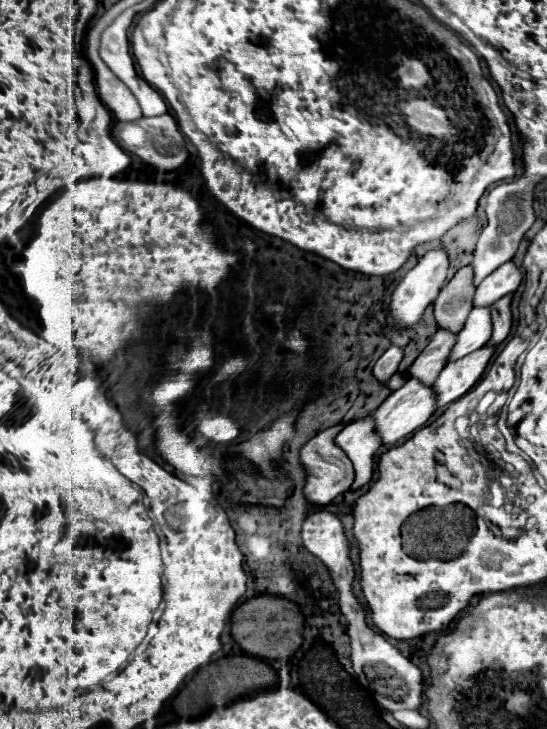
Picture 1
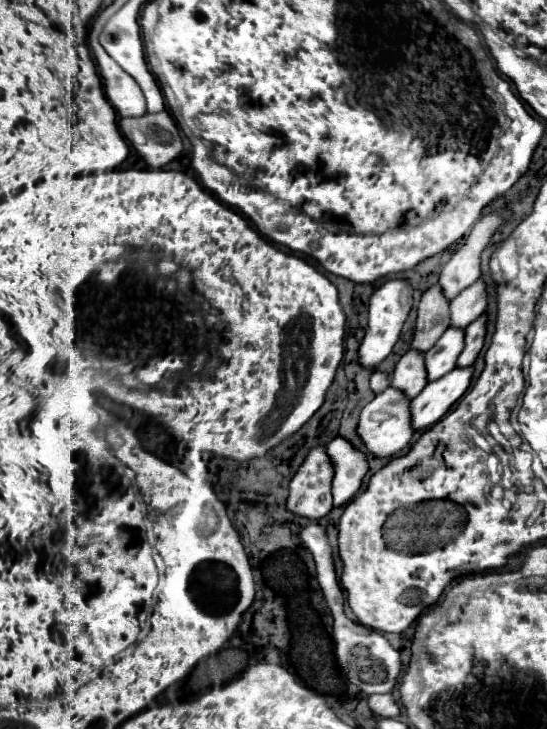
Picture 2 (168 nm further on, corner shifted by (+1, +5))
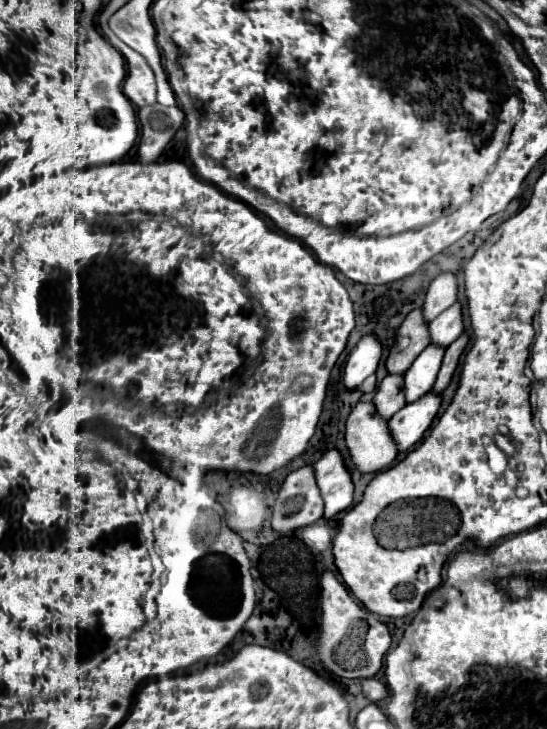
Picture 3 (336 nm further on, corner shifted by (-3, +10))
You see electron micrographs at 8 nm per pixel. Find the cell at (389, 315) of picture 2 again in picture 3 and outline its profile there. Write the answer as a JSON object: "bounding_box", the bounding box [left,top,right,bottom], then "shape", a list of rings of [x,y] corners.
{"bounding_box":[343,334,381,392],"shape":[[[373,334],[363,336],[345,362],[345,368],[343,368],[345,390],[347,392],[357,390],[367,376],[375,374],[379,358],[381,358],[381,342]]]}

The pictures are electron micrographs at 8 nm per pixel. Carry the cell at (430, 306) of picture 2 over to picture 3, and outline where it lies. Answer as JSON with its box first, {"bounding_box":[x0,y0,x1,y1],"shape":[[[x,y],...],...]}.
{"bounding_box":[385,310,429,374],"shape":[[[421,310],[407,314],[403,324],[395,332],[395,344],[389,350],[385,368],[389,374],[405,374],[415,358],[429,346],[427,324],[421,322]]]}

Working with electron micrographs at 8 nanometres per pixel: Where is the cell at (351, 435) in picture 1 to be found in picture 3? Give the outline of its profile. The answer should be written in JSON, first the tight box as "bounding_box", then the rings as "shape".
{"bounding_box":[313,450,353,518],"shape":[[[337,450],[325,452],[313,464],[315,480],[325,502],[323,518],[333,518],[335,514],[347,510],[353,502],[353,482]]]}

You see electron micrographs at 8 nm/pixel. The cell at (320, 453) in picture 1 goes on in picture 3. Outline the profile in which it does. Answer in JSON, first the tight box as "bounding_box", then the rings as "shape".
{"bounding_box":[271,466,321,532],"shape":[[[311,466],[289,472],[271,510],[271,528],[275,532],[293,532],[321,518],[321,494],[313,482]]]}

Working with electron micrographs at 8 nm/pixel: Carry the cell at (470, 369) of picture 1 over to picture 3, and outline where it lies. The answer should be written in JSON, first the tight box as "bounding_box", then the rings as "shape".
{"bounding_box":[387,392,441,454],"shape":[[[427,392],[423,398],[403,406],[395,416],[389,418],[387,426],[399,454],[407,452],[413,444],[417,444],[423,438],[425,430],[431,426],[439,410],[439,404],[441,396]]]}

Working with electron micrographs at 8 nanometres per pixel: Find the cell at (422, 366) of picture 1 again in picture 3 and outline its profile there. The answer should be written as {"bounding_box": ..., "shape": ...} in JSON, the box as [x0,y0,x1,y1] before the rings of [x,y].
{"bounding_box":[373,376,405,420],"shape":[[[385,376],[377,386],[373,406],[383,420],[389,420],[405,406],[405,396],[401,394],[401,378],[403,376]]]}

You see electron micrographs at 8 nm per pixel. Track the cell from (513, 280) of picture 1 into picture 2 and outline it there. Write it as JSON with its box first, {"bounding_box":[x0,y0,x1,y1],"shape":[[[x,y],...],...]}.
{"bounding_box":[451,279,489,327],"shape":[[[479,279],[451,301],[451,325],[467,327],[469,323],[473,323],[485,311],[487,301],[489,301],[489,285],[485,279]]]}

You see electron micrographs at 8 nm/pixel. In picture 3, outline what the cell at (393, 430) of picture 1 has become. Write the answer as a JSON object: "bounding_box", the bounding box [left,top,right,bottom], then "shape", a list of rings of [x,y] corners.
{"bounding_box":[345,402,397,474],"shape":[[[359,402],[357,406],[353,406],[353,410],[345,422],[345,446],[349,450],[351,462],[363,474],[383,472],[397,458],[397,448],[393,448],[393,438],[389,440],[387,420],[381,422],[381,418],[377,418],[377,414],[373,414],[373,404],[361,404]]]}

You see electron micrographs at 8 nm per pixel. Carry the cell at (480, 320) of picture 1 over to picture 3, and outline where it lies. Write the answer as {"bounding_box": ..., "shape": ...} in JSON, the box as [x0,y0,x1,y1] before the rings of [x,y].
{"bounding_box":[403,346,445,404],"shape":[[[427,346],[423,354],[415,360],[415,364],[411,364],[411,368],[405,372],[403,392],[407,404],[419,400],[421,396],[425,396],[425,392],[431,390],[441,368],[443,352],[445,350],[437,350],[437,346]]]}

